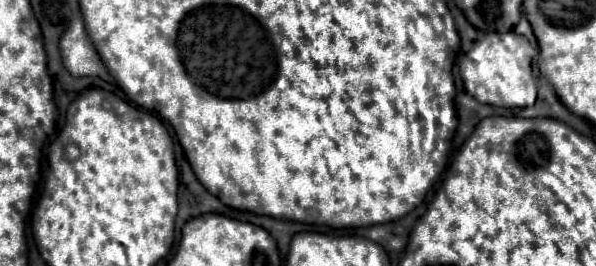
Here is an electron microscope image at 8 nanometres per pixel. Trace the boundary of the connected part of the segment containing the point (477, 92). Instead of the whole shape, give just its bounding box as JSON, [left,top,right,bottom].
[460,31,536,107]

